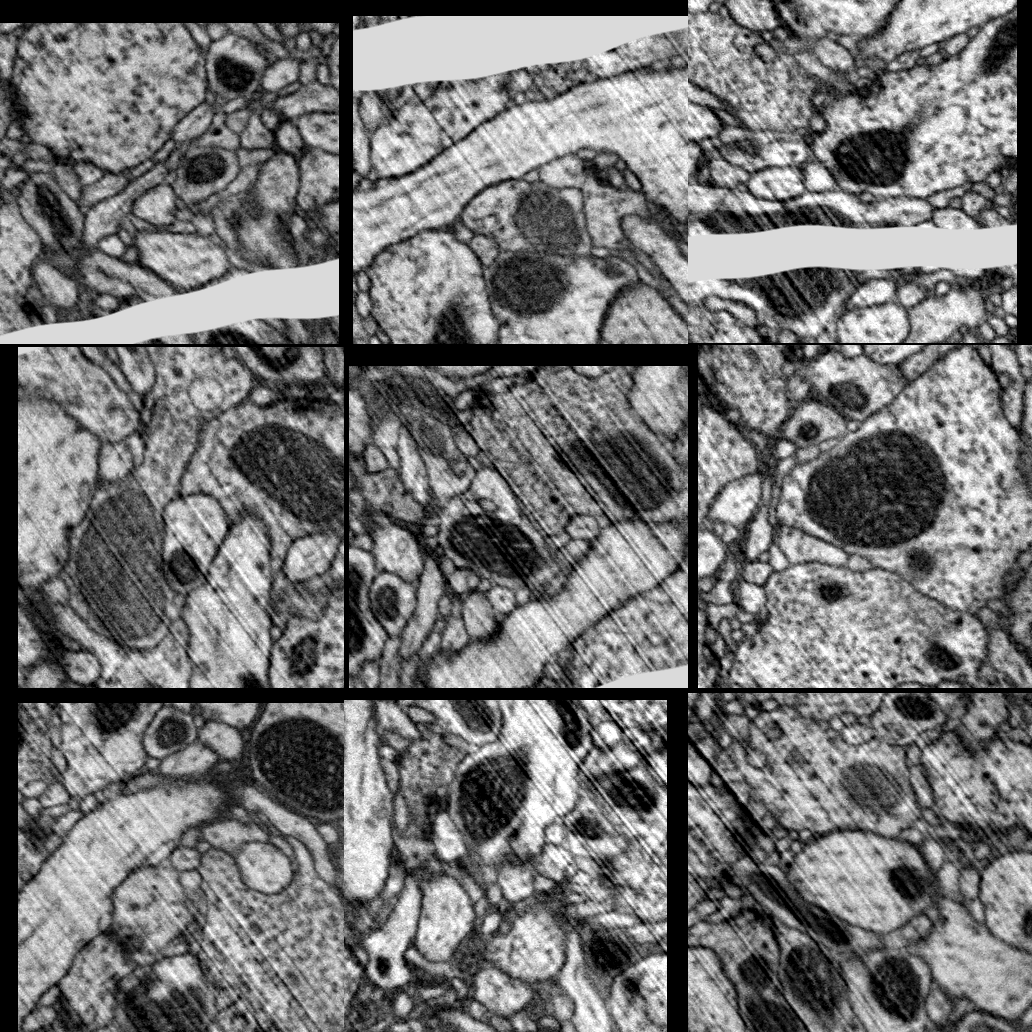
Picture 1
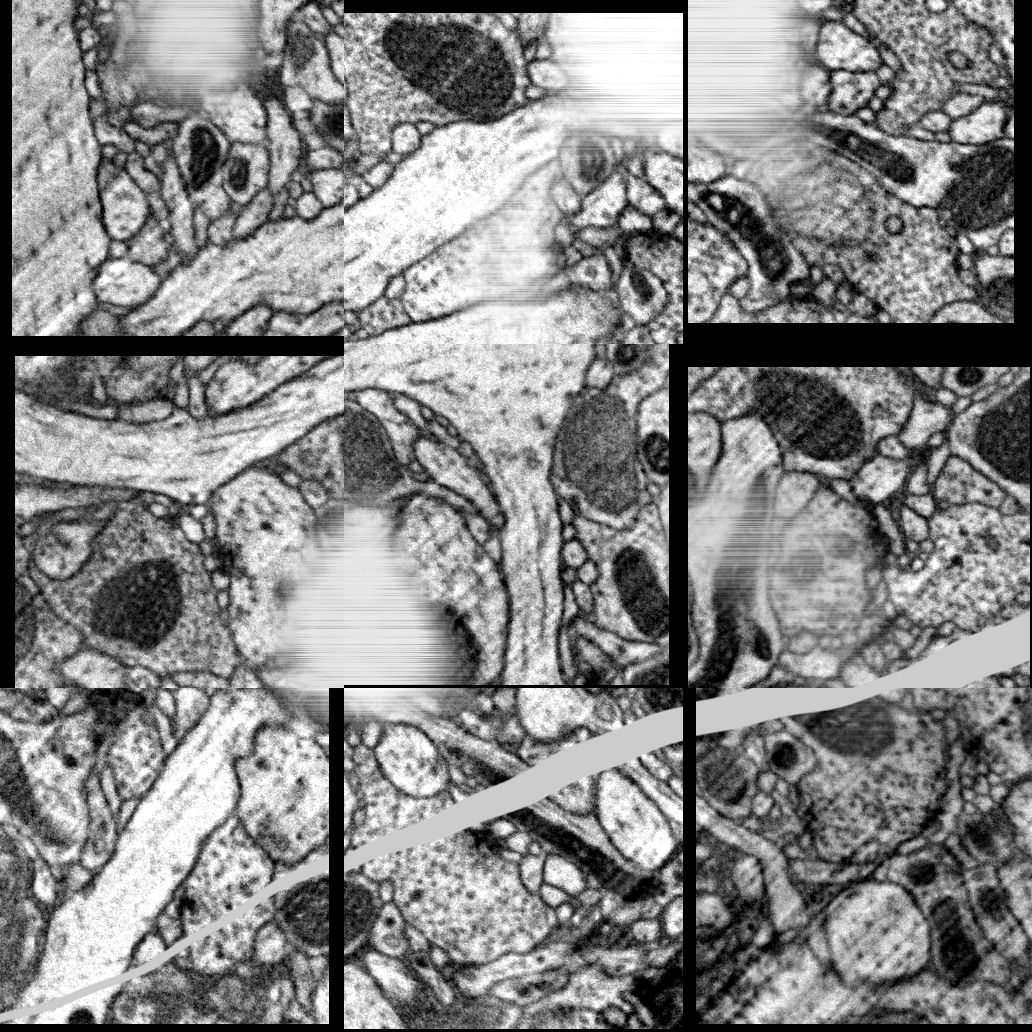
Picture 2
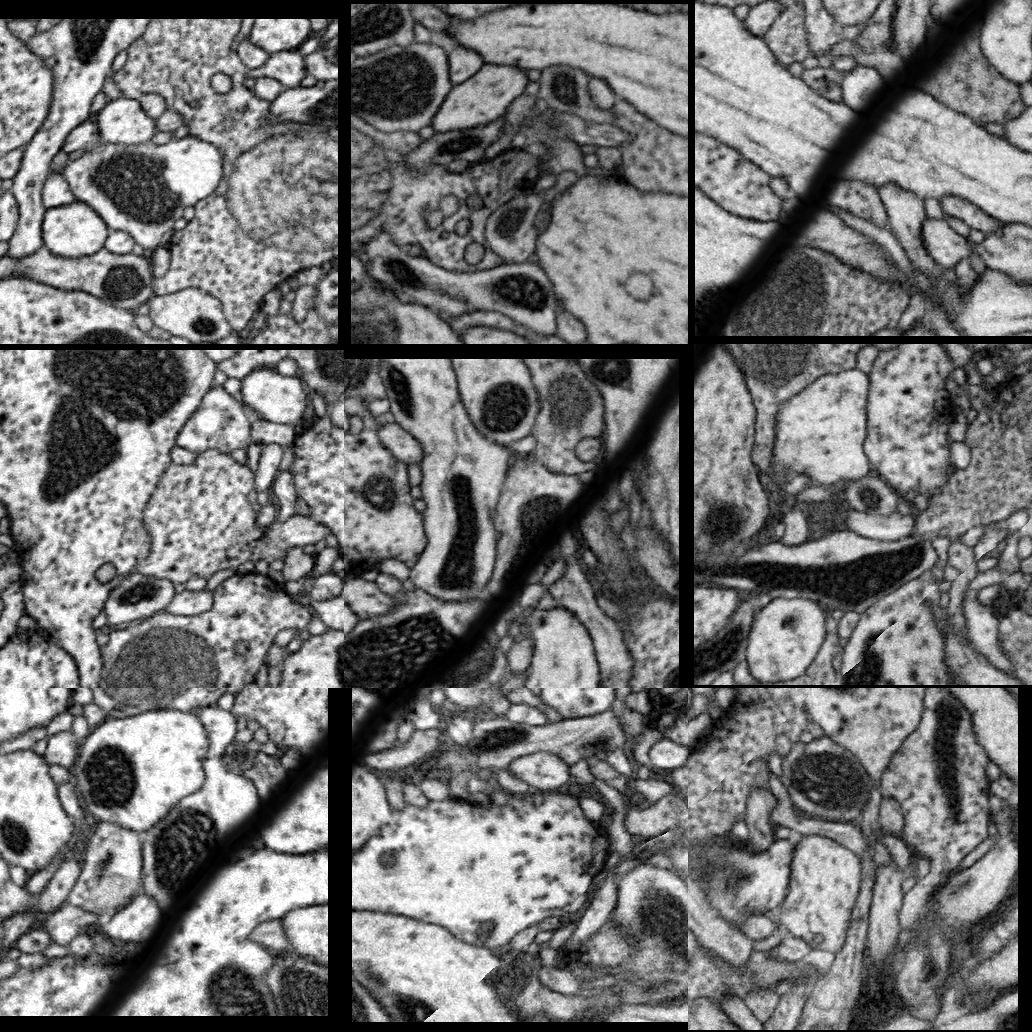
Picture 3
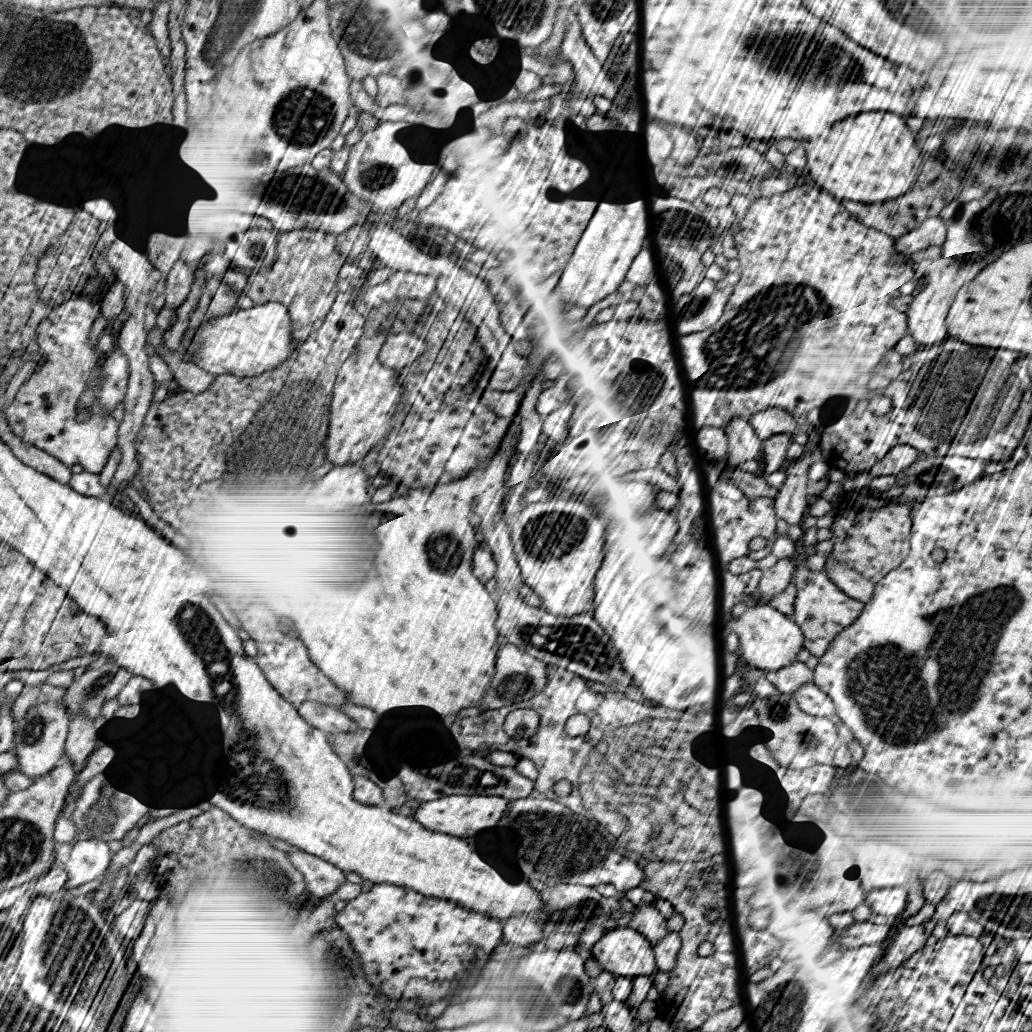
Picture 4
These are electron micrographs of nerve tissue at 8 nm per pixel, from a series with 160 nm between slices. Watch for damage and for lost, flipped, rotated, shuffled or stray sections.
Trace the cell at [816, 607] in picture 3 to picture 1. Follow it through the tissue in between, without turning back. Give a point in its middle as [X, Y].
[267, 868]

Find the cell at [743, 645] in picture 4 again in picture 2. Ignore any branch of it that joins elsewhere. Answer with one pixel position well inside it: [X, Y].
[881, 477]

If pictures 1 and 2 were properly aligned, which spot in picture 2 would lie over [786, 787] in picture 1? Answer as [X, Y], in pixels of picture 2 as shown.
[975, 726]

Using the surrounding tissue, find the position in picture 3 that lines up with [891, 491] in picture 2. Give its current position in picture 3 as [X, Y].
[292, 426]

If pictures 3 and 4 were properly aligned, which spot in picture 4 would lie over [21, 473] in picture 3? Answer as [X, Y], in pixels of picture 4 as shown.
[1025, 628]

